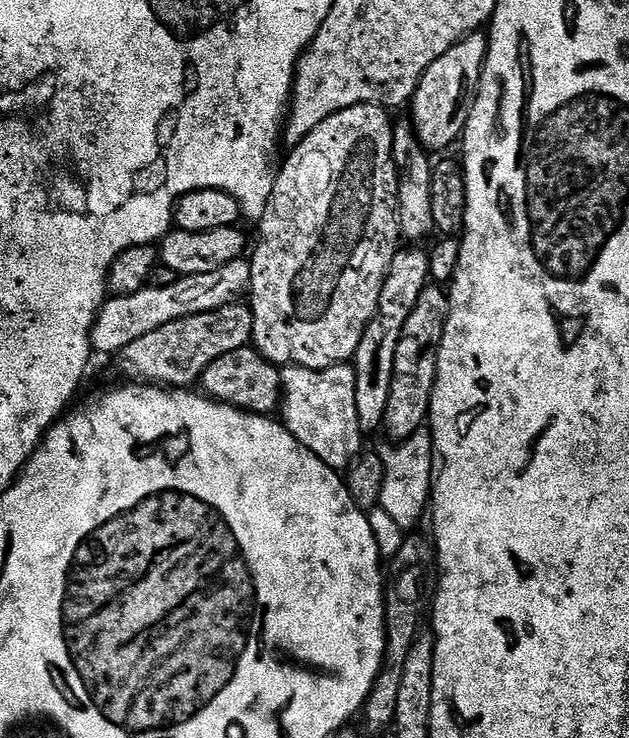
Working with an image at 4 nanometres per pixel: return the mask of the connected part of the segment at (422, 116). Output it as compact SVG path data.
M487 31L469 32L422 74L410 101L410 109L412 108L410 122L416 136L430 152L448 147L463 135L465 124L469 120L469 112L476 100L476 87L480 84L487 53Z

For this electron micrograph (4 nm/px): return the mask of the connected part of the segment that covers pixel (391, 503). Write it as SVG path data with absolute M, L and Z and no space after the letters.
M428 430L415 432L409 440L393 443L392 448L379 453L384 464L384 481L379 507L390 514L405 530L412 530L420 519L425 519L432 495L432 433Z

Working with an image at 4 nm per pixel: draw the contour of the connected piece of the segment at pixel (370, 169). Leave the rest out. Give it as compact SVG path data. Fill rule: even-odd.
M359 104L343 108L324 121L306 137L302 143L295 145L288 156L288 161L279 165L274 190L270 194L270 202L266 206L266 214L258 221L260 241L250 252L252 266L252 283L250 285L250 307L252 309L252 339L257 352L277 366L297 364L310 370L322 370L335 364L347 364L358 350L358 342L362 342L362 334L366 326L374 318L378 310L378 298L382 294L382 282L390 270L390 262L394 262L398 249L402 244L400 234L400 217L398 215L398 197L400 181L396 163L392 161L393 121L388 121L389 113L376 104Z

